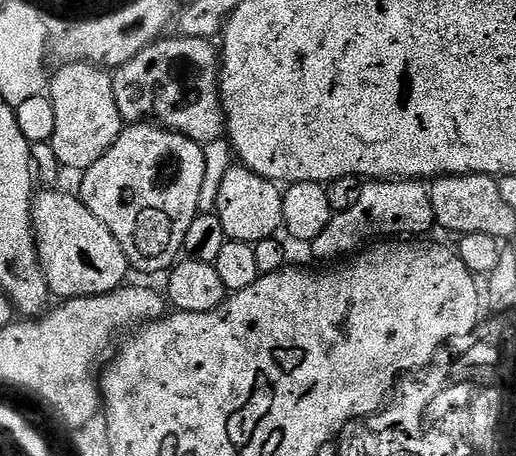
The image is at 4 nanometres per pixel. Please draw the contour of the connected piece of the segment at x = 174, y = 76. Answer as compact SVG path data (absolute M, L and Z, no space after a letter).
M168 34L155 40L146 50L142 50L113 73L115 102L118 103L120 117L128 124L155 122L163 127L180 132L198 145L206 145L226 136L224 104L220 101L220 74L222 60L218 48L212 40L199 40L179 34Z

